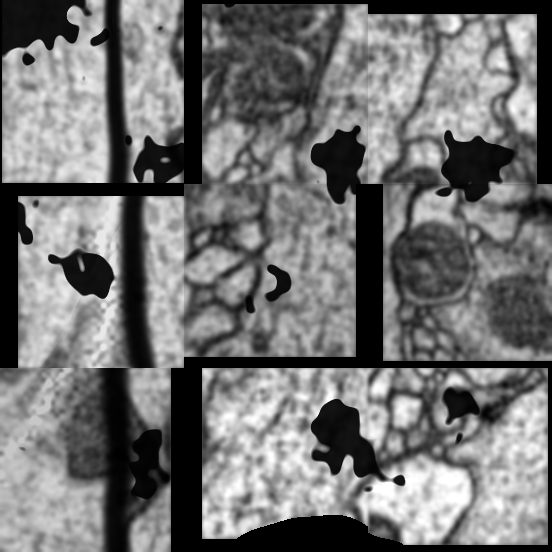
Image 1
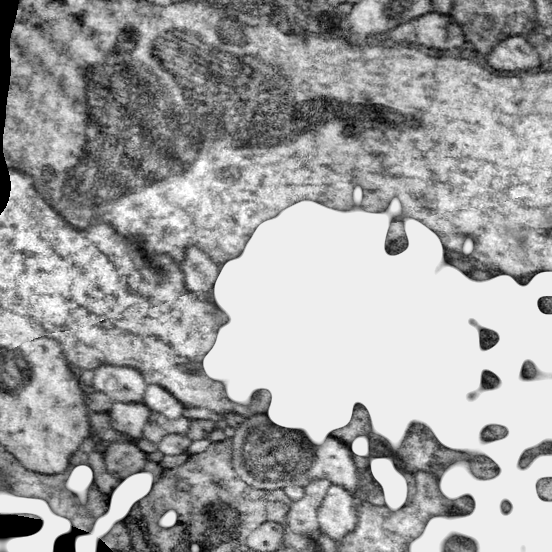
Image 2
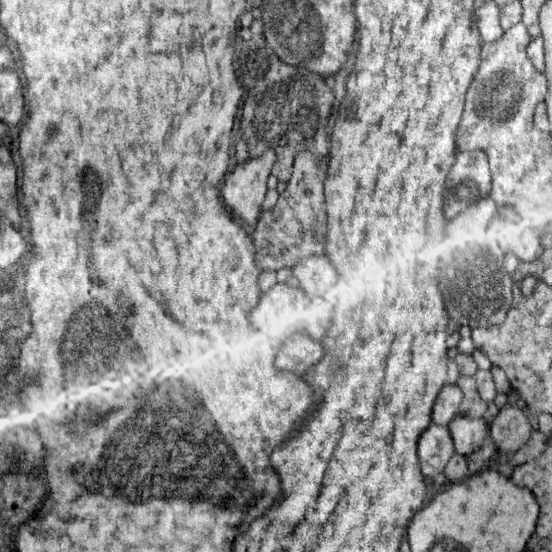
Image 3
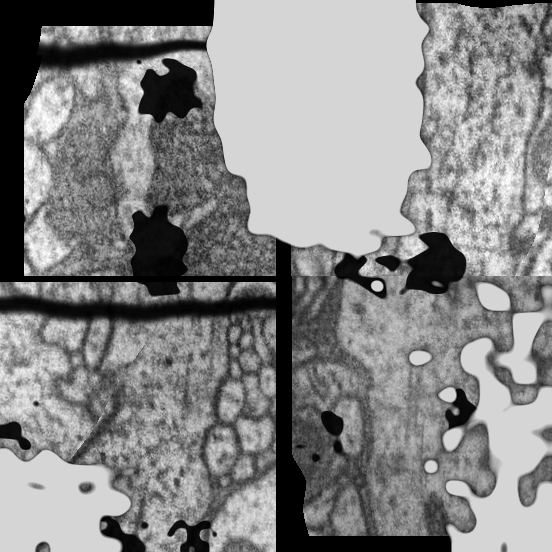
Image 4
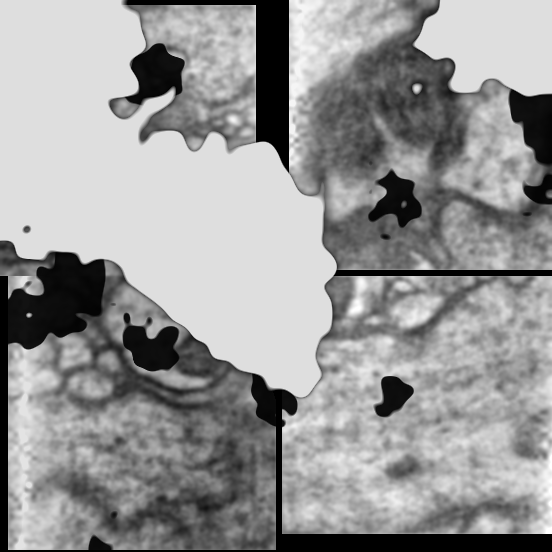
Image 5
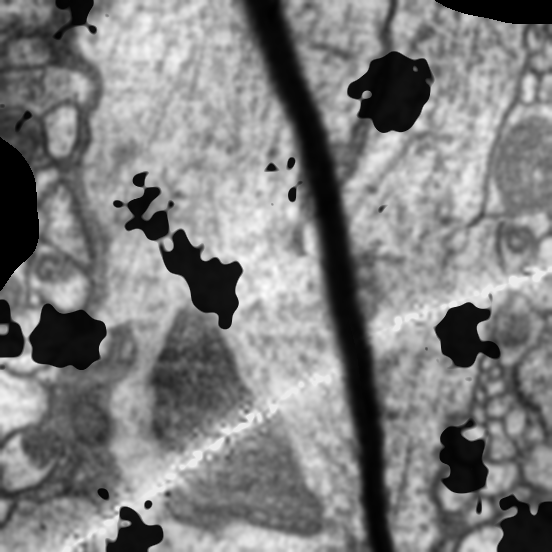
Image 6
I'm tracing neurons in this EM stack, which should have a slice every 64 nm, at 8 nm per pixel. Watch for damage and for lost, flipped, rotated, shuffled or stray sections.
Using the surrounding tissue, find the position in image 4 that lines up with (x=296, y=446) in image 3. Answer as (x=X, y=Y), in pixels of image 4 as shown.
(x=86, y=454)

